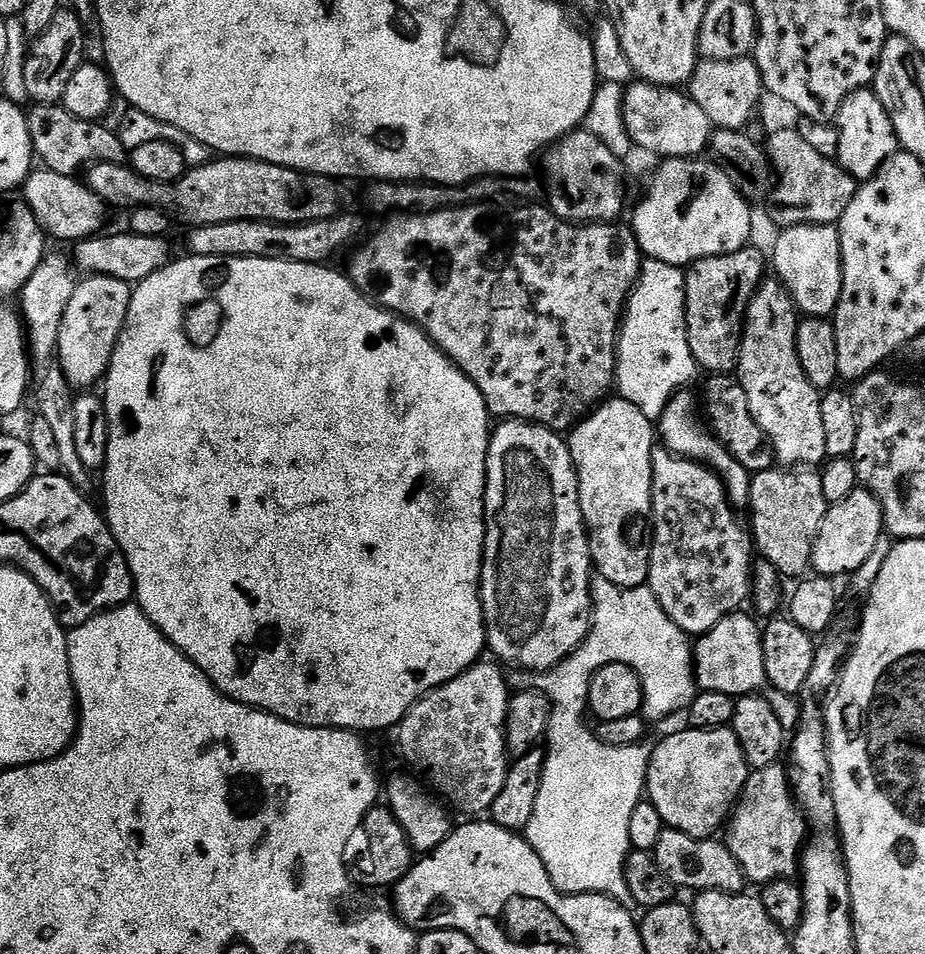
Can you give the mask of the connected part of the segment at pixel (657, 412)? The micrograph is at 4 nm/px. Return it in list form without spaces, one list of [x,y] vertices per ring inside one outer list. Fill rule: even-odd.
[[[645,259],[640,265],[639,281],[624,308],[616,342],[615,391],[619,399],[638,406],[638,410],[642,410],[642,414],[653,422],[659,421],[672,396],[680,389],[687,389],[698,373],[686,334],[685,275],[684,268]]]

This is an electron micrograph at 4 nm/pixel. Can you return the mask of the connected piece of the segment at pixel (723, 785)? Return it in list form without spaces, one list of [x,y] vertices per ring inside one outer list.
[[[731,727],[727,728],[693,728],[688,732],[676,732],[668,736],[660,745],[652,748],[652,761],[648,764],[648,782],[646,785],[647,799],[662,814],[665,825],[676,828],[691,836],[712,838],[716,831],[725,827],[730,813],[735,809],[740,792],[746,786],[750,769],[742,746],[738,738],[732,733]]]

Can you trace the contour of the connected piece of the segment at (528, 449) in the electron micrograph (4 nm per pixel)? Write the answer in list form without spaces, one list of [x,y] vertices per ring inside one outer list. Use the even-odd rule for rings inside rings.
[[[504,420],[497,423],[488,441],[488,457],[486,458],[486,494],[484,495],[484,561],[482,562],[482,578],[480,579],[480,597],[482,598],[482,610],[484,611],[484,629],[488,635],[487,647],[493,652],[497,661],[505,665],[517,664],[520,668],[540,668],[536,670],[551,670],[556,668],[578,646],[583,642],[592,630],[592,582],[594,579],[594,569],[592,566],[592,551],[588,545],[588,529],[584,522],[584,515],[580,509],[580,491],[578,490],[578,478],[576,477],[576,467],[572,461],[572,451],[568,449],[568,441],[561,433],[553,432],[551,428],[543,428],[540,424],[530,424],[527,420]]]

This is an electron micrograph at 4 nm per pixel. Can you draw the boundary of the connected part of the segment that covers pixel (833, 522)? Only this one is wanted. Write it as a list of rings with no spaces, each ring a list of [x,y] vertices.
[[[857,490],[842,502],[831,505],[828,513],[822,518],[818,538],[812,551],[811,571],[817,576],[829,578],[851,577],[870,558],[874,546],[885,535],[882,506],[875,496],[867,490]]]

